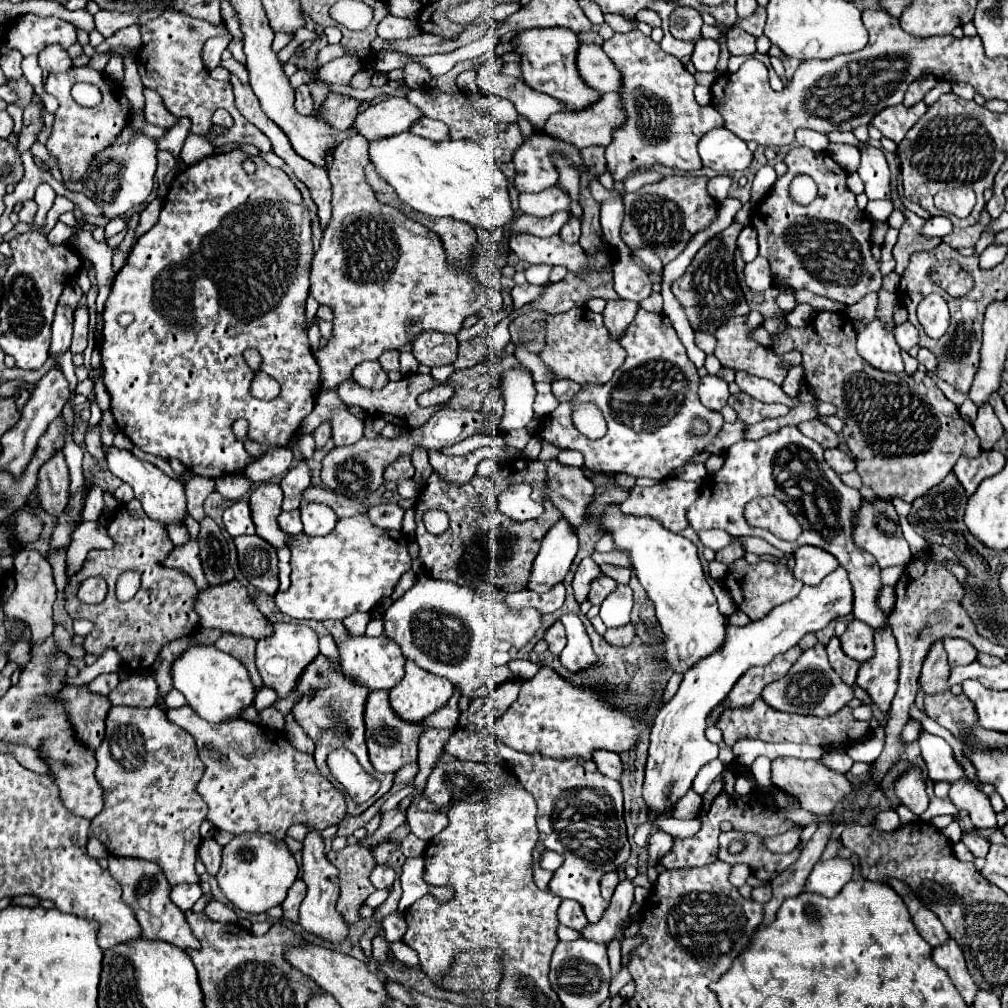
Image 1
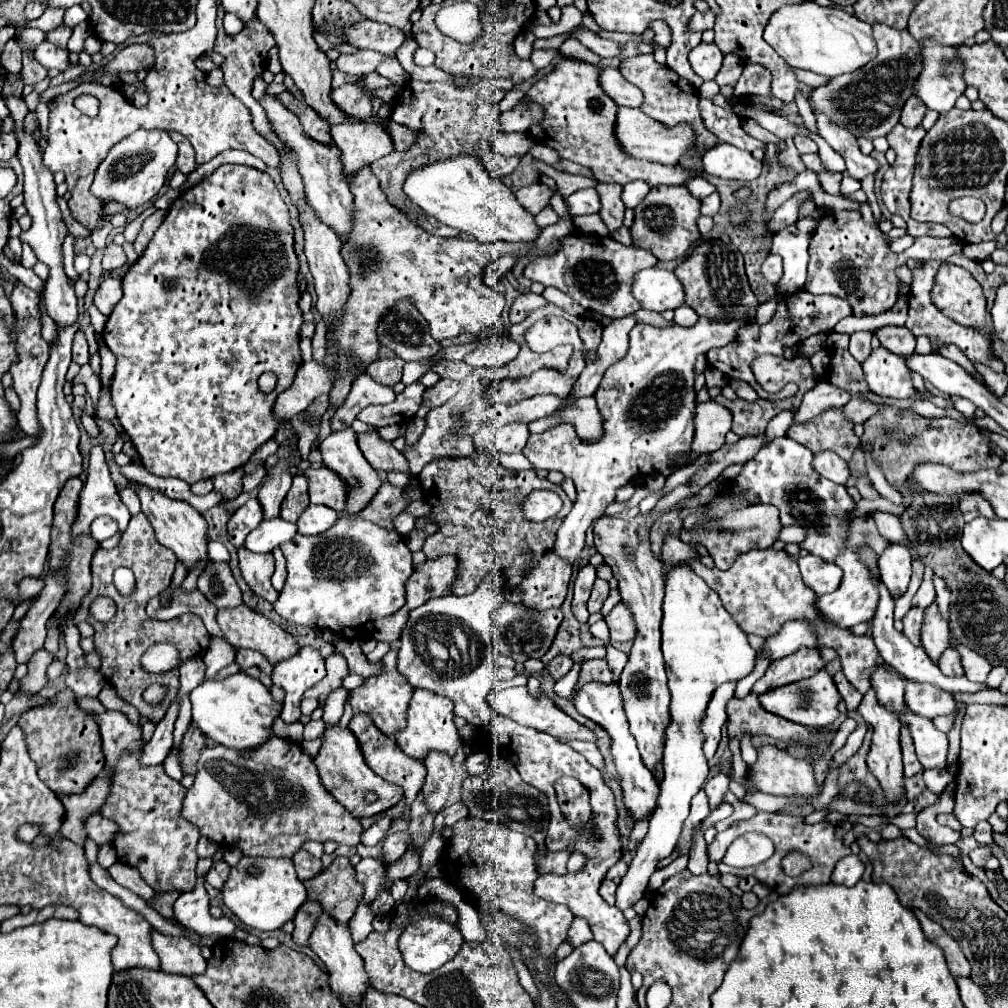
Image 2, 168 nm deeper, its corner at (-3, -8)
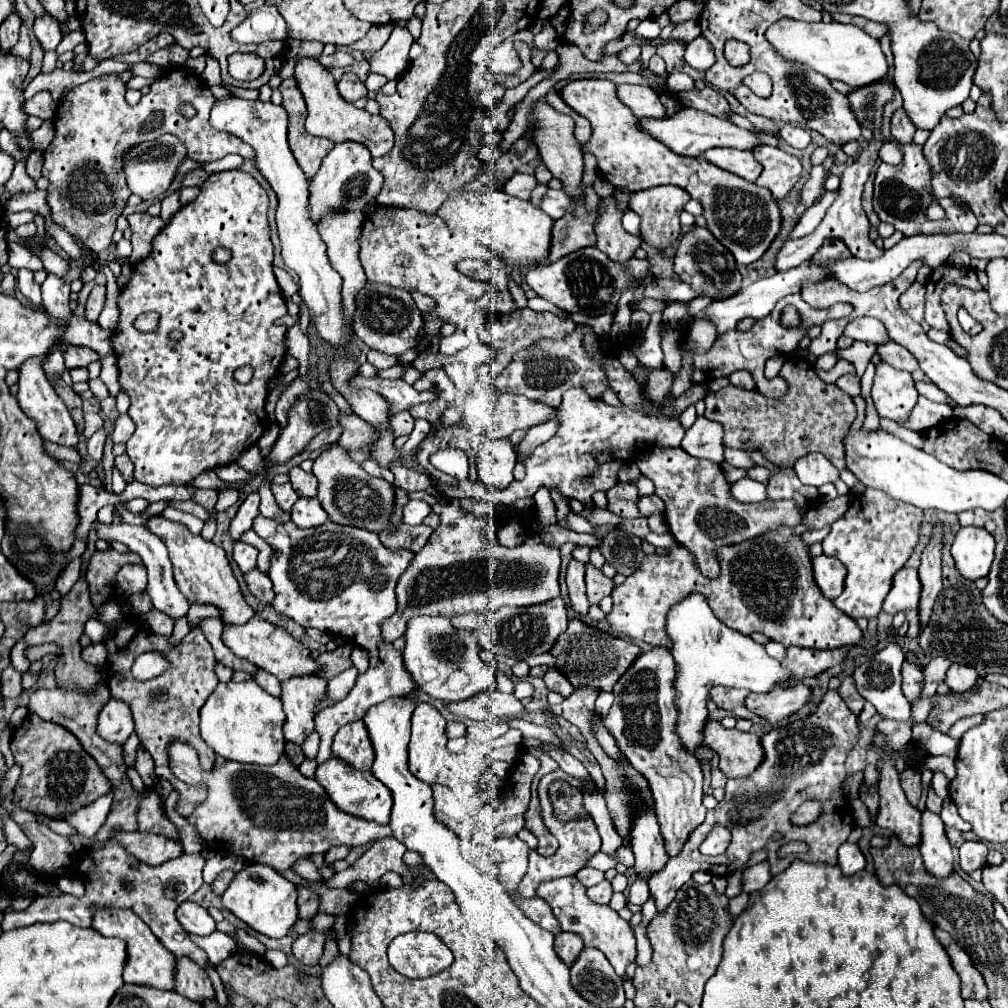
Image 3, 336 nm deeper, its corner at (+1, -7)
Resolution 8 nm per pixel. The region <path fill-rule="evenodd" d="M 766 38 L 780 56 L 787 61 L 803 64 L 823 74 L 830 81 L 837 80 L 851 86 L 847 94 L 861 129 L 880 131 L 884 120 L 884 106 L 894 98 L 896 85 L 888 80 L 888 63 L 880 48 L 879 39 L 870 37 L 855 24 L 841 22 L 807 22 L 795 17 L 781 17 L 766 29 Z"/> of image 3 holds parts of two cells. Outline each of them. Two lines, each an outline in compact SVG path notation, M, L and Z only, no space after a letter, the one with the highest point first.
M781 17L766 29L766 38L787 61L803 64L823 74L830 81L845 82L851 88L871 85L887 77L888 63L879 39L870 37L855 24L841 22L807 22L795 17Z
M888 77L871 85L851 89L847 100L861 129L880 131L884 120L884 106L894 98L894 92L896 85Z

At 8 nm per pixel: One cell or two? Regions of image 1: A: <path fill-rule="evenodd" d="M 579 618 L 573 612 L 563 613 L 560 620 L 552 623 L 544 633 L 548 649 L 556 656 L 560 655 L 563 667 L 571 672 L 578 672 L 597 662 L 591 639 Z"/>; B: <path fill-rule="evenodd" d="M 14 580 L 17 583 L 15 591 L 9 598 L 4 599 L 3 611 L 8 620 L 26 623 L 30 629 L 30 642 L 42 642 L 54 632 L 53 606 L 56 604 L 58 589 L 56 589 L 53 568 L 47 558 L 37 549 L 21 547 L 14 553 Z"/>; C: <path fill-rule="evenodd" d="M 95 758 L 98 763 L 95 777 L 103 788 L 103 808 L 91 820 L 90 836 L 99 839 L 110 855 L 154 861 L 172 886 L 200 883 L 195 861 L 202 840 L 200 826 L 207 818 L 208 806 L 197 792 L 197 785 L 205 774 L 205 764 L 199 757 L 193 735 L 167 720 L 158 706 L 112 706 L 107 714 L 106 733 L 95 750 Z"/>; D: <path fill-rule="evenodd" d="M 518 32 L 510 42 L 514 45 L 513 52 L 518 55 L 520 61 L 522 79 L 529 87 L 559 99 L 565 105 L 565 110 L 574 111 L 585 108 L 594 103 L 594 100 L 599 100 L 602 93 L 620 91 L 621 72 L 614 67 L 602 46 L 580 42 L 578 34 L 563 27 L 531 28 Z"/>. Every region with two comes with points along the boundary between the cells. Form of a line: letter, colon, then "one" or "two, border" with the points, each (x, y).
A: two, border (560, 620), (565, 631), (566, 640), (560, 654)
B: one
C: one
D: two, border (580, 42), (576, 49), (574, 60), (576, 71), (599, 94)

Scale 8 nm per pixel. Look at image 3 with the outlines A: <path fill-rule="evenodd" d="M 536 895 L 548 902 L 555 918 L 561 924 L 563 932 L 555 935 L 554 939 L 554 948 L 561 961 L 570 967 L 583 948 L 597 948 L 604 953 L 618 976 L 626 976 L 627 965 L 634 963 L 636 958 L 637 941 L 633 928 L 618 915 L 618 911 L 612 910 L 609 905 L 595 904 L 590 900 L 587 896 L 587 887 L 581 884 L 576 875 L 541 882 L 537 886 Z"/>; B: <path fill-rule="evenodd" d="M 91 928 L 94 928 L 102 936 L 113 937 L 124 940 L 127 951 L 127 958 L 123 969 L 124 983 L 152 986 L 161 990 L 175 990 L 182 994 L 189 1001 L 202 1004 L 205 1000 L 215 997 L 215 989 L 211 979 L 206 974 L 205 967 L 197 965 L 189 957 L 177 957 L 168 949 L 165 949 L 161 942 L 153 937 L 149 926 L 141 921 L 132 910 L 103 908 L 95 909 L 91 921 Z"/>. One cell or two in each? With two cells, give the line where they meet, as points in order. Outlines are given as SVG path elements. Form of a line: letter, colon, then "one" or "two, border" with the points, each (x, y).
A: two, border (563, 931), (567, 930), (577, 933), (585, 946)
B: two, border (177, 957), (174, 969), (174, 988)

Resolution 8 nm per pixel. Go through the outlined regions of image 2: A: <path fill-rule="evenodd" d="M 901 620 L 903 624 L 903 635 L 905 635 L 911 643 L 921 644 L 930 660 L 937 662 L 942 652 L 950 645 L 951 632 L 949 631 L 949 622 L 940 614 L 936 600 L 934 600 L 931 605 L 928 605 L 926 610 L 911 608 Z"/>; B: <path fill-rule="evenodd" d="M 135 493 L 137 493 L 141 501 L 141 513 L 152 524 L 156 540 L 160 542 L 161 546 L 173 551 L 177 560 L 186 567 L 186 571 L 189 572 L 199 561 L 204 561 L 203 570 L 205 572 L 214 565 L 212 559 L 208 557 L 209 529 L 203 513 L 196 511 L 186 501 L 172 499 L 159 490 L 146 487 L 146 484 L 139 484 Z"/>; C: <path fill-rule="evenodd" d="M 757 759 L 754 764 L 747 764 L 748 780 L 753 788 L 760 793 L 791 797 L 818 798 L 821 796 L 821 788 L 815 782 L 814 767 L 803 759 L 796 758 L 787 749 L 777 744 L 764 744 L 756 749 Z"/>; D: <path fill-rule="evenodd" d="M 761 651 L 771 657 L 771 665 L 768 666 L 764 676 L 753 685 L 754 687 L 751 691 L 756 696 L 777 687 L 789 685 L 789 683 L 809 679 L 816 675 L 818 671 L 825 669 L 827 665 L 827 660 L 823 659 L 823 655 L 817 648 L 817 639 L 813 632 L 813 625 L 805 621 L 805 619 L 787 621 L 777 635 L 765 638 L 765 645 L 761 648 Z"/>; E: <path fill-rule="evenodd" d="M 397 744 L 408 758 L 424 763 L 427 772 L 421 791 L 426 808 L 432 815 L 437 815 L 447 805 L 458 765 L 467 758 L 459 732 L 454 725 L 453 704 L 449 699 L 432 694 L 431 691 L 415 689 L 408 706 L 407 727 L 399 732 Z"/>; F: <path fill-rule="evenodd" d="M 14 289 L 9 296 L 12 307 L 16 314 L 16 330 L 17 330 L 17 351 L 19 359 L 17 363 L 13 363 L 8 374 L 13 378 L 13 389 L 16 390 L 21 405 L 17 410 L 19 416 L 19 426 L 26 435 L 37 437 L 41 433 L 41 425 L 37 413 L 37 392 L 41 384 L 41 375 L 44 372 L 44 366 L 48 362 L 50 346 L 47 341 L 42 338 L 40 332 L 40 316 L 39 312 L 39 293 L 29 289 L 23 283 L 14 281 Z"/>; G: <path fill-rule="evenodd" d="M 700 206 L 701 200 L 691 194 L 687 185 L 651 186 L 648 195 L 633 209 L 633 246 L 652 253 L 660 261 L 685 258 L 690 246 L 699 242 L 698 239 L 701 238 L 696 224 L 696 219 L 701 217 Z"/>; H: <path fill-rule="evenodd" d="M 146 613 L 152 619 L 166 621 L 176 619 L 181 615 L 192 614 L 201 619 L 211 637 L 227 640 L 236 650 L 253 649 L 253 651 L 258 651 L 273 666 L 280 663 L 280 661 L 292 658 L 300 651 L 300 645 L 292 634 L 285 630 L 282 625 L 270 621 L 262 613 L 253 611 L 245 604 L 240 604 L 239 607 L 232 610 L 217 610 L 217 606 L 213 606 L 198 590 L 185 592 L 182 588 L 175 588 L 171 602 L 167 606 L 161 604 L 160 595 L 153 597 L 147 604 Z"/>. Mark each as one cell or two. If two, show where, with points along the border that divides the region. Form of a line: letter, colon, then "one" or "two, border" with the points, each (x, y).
A: two, border (924, 610), (919, 636), (921, 643)
B: one
C: one
D: two, border (816, 646), (800, 646), (790, 654), (782, 658), (776, 658), (771, 662)
E: two, border (461, 747), (453, 757), (446, 753), (431, 752), (424, 761)
F: one
G: one
H: two, border (217, 610), (215, 618), (225, 638)

